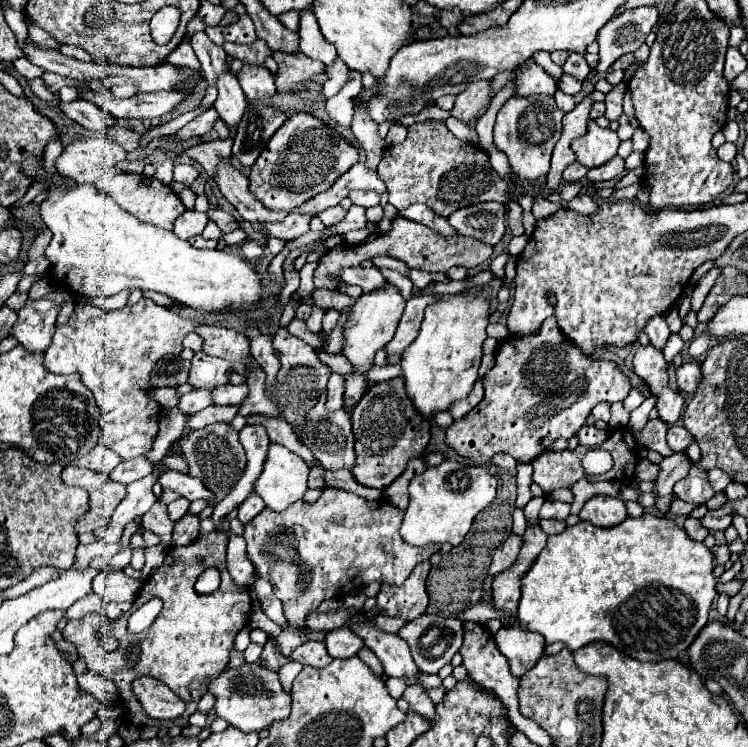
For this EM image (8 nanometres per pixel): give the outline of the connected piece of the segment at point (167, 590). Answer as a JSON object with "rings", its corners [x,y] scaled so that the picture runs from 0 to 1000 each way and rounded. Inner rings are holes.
{"rings":[[[286,710],[278,718],[251,731],[225,736],[219,755],[193,779],[184,801],[179,803],[174,814],[174,819],[179,819],[190,809],[195,809],[195,801],[214,801],[219,806],[217,819],[211,822],[206,835],[187,849],[174,849],[168,843],[171,825],[152,830],[147,841],[150,841],[150,851],[158,857],[155,873],[142,873],[136,865],[128,865],[126,859],[120,859],[120,825],[118,822],[110,830],[91,833],[88,841],[83,843],[86,857],[99,862],[104,881],[115,886],[118,897],[155,916],[160,937],[166,940],[171,950],[168,961],[174,969],[184,975],[190,972],[211,972],[211,975],[251,972],[251,961],[265,948],[270,929],[278,924],[278,913],[286,905],[291,905],[291,900],[302,897],[307,886],[307,870],[313,865],[313,851],[318,843],[324,843],[332,835],[332,827],[337,819],[337,803],[332,798],[332,787],[318,784],[302,763],[302,731],[305,731],[305,720],[297,712]],[[281,758],[294,763],[297,779],[286,795],[267,798],[259,790],[259,782],[265,771]],[[187,905],[203,905],[219,913],[249,942],[249,953],[230,967],[214,967],[214,964],[198,961],[184,934],[176,929],[176,913]]]}

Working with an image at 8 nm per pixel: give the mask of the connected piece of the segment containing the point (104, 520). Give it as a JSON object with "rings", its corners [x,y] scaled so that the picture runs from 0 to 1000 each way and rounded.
{"rings":[[[99,621],[86,627],[83,645],[91,651],[110,651],[120,664],[120,683],[107,693],[102,704],[104,715],[128,712],[131,707],[147,701],[147,691],[152,688],[152,680],[168,664],[168,653],[163,648],[142,640],[134,632],[104,627]]]}

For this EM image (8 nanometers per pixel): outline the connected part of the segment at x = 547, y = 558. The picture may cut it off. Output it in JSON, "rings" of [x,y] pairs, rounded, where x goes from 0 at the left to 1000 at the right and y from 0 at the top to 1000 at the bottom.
{"rings":[[[864,685],[856,693],[840,691],[818,707],[773,699],[751,715],[733,718],[733,728],[698,774],[695,841],[725,849],[730,862],[754,859],[765,873],[789,859],[813,859],[856,886],[904,884],[947,835],[947,817],[957,798],[952,763],[955,742],[949,734],[941,726],[922,723],[898,693],[880,693]]]}

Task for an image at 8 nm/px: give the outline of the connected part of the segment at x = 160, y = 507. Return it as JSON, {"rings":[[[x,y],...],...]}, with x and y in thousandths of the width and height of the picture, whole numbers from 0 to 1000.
{"rings":[[[209,672],[201,685],[195,685],[187,696],[187,704],[193,710],[201,710],[206,715],[211,715],[217,720],[217,728],[227,728],[230,723],[230,707],[233,707],[233,699],[225,693],[225,680],[222,675],[217,672]]]}

